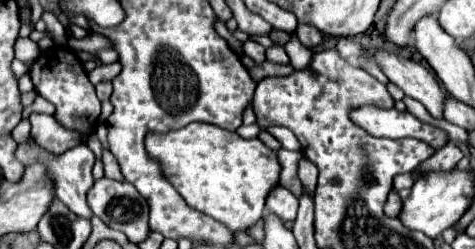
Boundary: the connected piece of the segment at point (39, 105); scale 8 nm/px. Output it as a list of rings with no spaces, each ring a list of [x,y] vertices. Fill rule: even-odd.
[[[37,96],[35,102],[23,110],[23,118],[29,118],[31,112],[39,112],[39,114],[55,114],[55,106],[53,106],[51,102],[47,102],[43,96]]]

